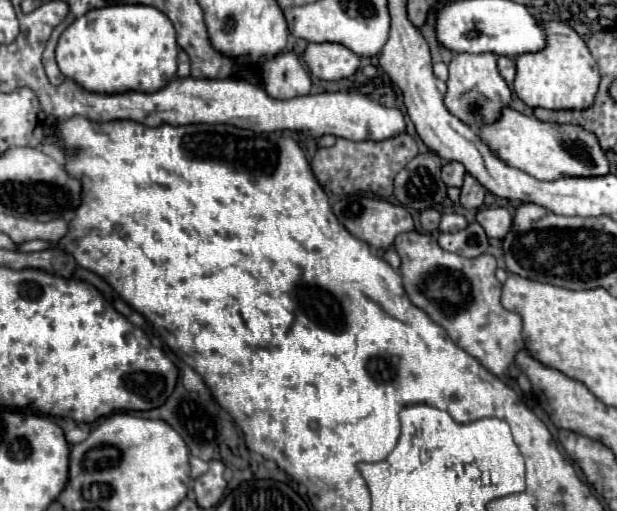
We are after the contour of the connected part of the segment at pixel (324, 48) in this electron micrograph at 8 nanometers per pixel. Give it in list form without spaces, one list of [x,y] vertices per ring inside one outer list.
[[[309,43],[305,49],[305,63],[309,71],[325,81],[351,77],[361,63],[361,57],[341,43]]]

